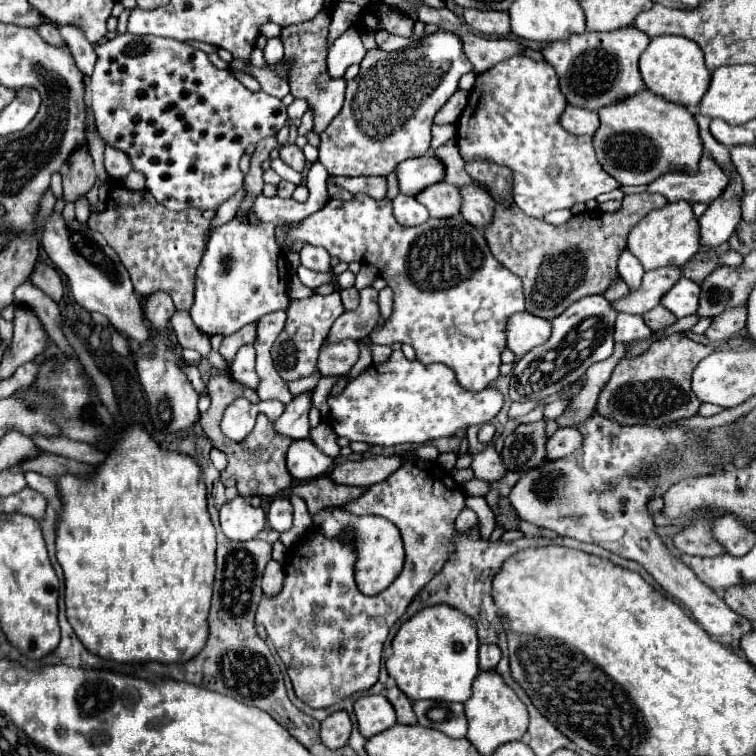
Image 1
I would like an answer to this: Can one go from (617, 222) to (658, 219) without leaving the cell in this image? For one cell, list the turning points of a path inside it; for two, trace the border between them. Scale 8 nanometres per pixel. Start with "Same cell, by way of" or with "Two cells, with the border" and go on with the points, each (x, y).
Two cells, with the border (626, 249), (629, 232), (639, 223), (639, 220), (642, 220), (649, 212), (662, 208), (668, 203)

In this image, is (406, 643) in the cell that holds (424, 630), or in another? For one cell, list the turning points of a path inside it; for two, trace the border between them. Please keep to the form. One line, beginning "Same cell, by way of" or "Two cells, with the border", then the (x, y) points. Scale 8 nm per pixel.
Same cell, by way of (409, 647)

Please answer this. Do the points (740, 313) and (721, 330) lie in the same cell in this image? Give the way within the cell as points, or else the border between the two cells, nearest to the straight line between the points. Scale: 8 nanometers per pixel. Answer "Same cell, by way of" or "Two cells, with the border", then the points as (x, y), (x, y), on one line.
Same cell, by way of (722, 328)

